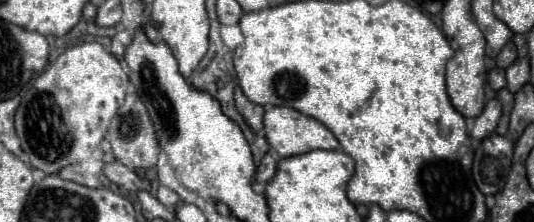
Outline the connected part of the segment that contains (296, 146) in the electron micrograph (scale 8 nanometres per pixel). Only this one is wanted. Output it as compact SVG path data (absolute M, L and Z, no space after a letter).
M271 107L265 111L263 123L270 149L280 158L313 149L337 149L335 135L323 123L291 107Z

